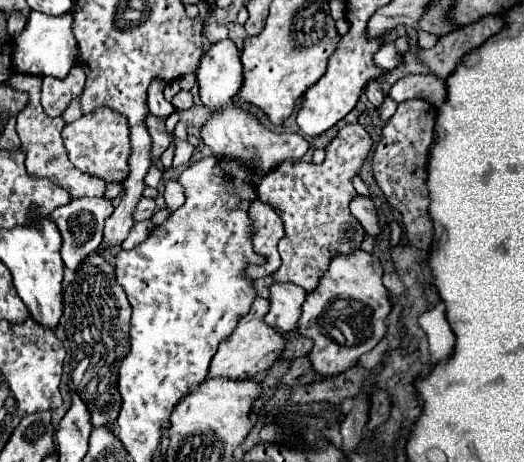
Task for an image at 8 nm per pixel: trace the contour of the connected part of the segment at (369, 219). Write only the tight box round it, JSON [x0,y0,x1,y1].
[350,195,380,237]

